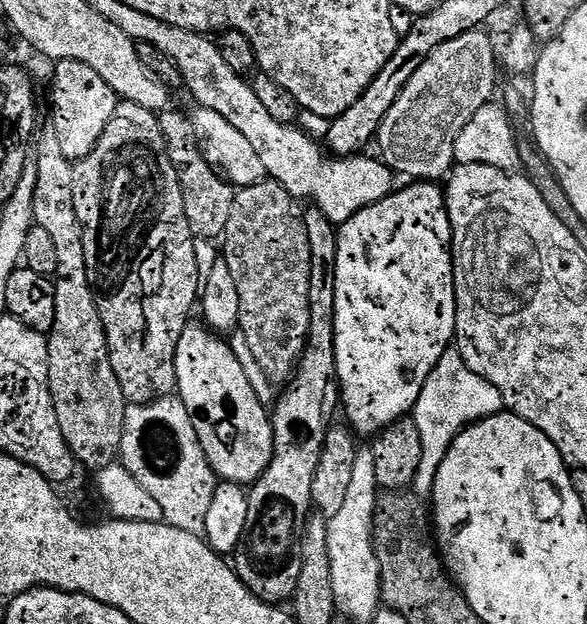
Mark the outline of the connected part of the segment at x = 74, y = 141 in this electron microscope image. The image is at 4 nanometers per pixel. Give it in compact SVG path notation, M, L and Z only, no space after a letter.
M62 58L56 63L57 71L53 74L53 118L55 136L59 136L59 145L63 147L63 156L76 164L86 158L99 144L99 138L108 122L115 116L119 99L117 93L87 64L79 60Z

